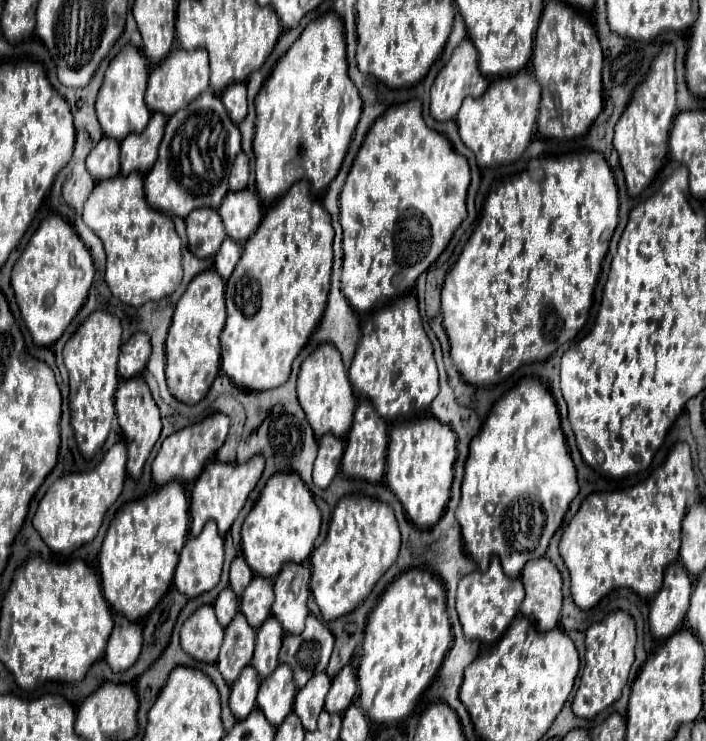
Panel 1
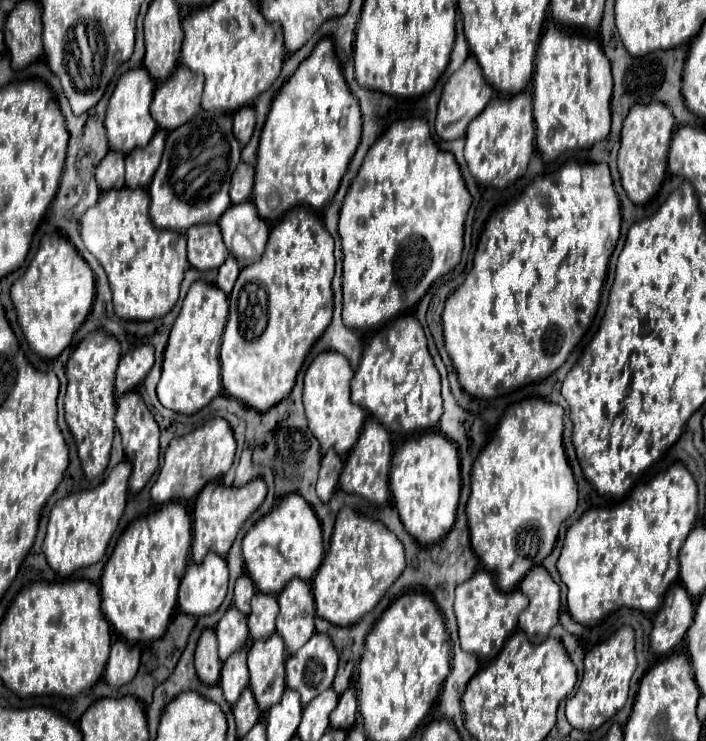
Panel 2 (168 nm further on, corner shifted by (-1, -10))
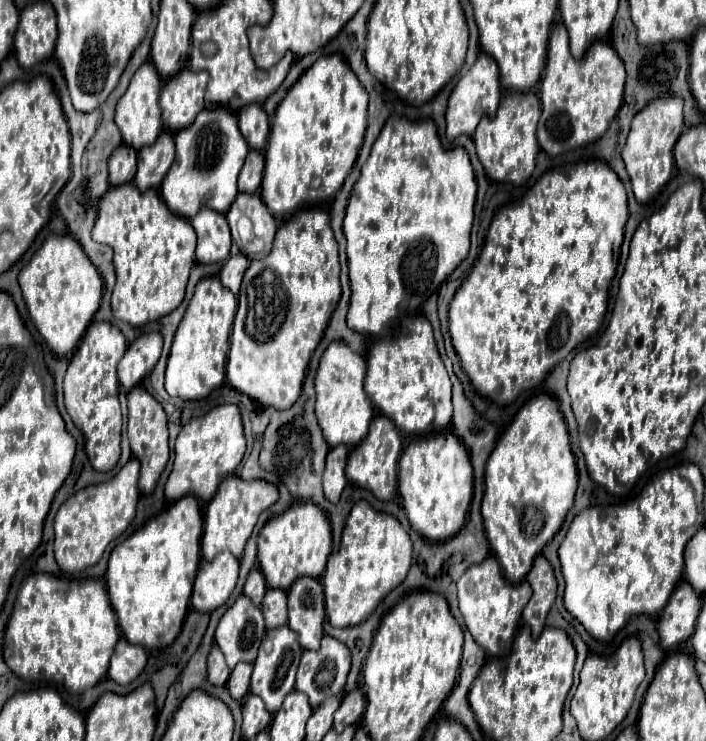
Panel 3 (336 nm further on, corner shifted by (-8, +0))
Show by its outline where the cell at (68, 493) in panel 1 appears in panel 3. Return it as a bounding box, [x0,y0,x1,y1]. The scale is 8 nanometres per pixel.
[55,459,139,573]

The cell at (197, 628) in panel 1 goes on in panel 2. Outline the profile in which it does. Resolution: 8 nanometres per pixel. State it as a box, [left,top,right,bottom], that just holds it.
[196,629,220,685]

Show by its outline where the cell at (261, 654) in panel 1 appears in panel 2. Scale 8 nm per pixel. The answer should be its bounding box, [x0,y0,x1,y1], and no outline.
[248,633,286,713]

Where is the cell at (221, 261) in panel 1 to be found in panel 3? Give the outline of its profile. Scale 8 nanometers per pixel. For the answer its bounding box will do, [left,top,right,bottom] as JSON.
[219,253,249,293]

